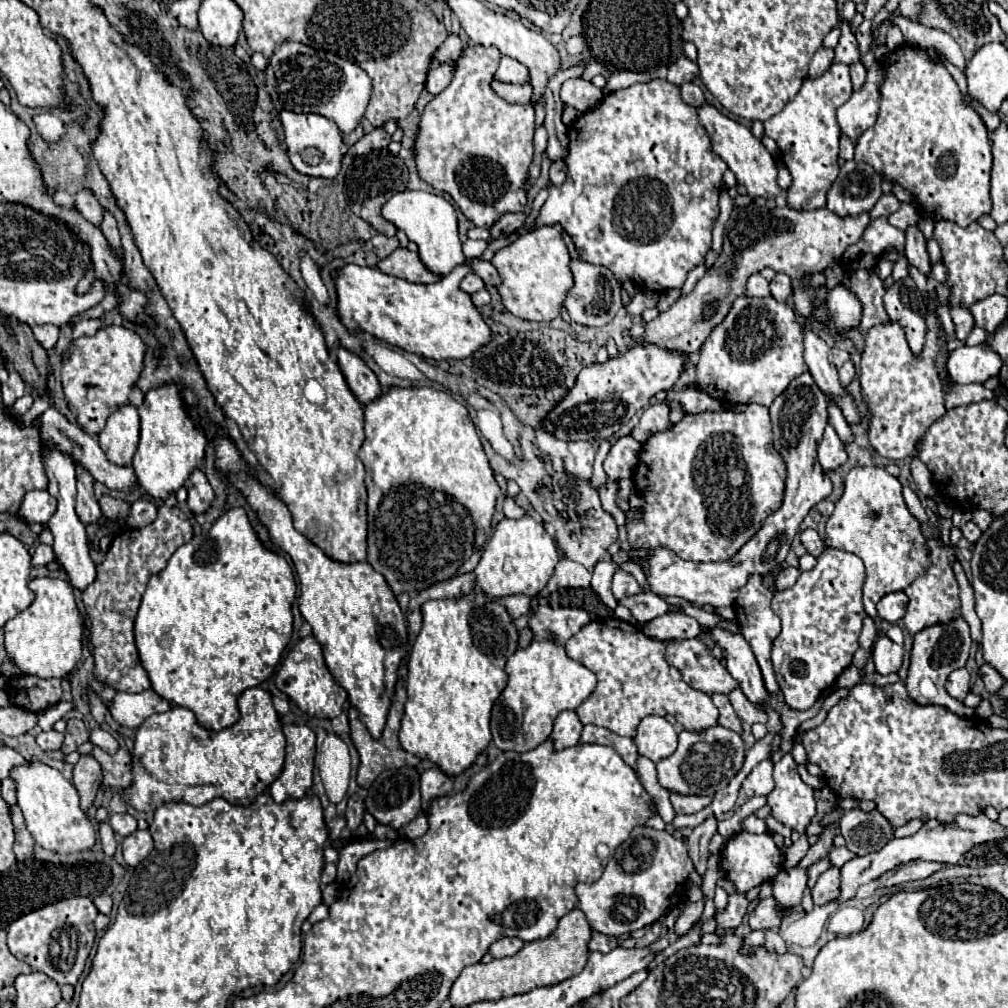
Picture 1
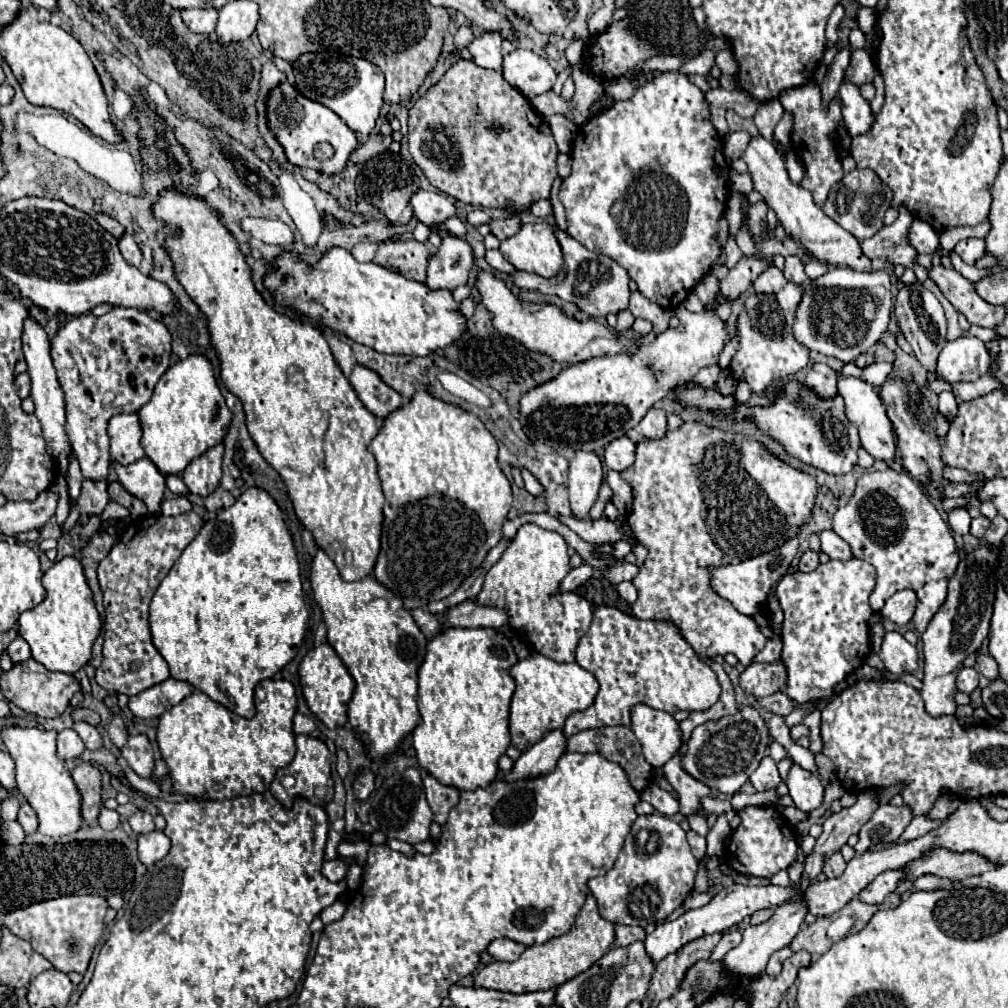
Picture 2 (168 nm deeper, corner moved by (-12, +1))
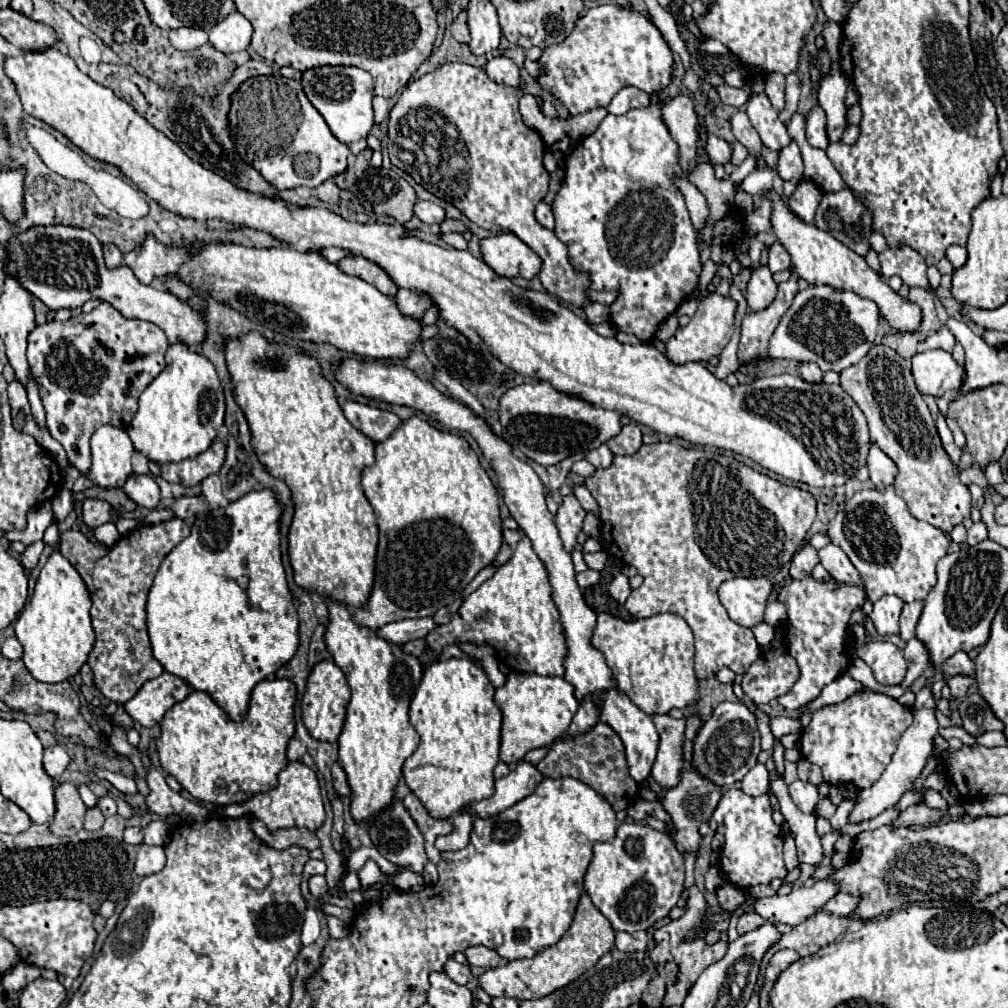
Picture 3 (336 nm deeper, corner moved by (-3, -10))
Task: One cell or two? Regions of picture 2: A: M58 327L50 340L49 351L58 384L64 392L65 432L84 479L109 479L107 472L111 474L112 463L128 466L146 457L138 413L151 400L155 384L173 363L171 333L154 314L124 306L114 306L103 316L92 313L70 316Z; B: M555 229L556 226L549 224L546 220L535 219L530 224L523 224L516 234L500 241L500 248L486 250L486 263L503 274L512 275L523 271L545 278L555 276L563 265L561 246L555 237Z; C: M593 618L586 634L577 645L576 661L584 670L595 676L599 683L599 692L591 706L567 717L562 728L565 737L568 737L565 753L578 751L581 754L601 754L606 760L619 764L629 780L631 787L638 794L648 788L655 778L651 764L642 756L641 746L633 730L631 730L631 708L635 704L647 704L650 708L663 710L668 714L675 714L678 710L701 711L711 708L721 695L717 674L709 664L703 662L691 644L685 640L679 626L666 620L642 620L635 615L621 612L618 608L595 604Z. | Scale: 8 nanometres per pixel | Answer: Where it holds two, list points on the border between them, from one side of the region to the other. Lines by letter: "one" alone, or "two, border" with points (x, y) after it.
A: two, border (137, 413), (117, 413), (107, 422), (106, 434), (109, 440), (109, 461), (111, 463)
B: two, border (498, 248), (500, 253), (517, 271)
C: two, border (629, 727), (624, 724), (604, 725), (602, 727), (583, 729), (568, 737)

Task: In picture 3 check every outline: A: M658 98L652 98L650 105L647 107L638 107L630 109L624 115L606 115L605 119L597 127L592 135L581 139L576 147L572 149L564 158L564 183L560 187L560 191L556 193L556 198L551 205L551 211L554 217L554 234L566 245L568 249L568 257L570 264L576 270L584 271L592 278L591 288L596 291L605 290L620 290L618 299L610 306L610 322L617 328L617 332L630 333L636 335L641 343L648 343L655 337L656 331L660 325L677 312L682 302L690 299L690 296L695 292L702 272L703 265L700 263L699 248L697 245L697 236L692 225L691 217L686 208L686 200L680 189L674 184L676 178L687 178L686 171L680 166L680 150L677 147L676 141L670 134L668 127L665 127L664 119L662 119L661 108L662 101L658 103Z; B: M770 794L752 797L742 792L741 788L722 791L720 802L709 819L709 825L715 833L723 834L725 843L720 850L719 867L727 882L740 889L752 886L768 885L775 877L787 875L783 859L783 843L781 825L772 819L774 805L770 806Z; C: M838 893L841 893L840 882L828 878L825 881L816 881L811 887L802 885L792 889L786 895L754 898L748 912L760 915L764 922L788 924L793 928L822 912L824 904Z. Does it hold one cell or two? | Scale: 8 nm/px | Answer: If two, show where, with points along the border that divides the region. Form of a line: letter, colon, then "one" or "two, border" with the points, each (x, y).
A: one
B: one
C: one

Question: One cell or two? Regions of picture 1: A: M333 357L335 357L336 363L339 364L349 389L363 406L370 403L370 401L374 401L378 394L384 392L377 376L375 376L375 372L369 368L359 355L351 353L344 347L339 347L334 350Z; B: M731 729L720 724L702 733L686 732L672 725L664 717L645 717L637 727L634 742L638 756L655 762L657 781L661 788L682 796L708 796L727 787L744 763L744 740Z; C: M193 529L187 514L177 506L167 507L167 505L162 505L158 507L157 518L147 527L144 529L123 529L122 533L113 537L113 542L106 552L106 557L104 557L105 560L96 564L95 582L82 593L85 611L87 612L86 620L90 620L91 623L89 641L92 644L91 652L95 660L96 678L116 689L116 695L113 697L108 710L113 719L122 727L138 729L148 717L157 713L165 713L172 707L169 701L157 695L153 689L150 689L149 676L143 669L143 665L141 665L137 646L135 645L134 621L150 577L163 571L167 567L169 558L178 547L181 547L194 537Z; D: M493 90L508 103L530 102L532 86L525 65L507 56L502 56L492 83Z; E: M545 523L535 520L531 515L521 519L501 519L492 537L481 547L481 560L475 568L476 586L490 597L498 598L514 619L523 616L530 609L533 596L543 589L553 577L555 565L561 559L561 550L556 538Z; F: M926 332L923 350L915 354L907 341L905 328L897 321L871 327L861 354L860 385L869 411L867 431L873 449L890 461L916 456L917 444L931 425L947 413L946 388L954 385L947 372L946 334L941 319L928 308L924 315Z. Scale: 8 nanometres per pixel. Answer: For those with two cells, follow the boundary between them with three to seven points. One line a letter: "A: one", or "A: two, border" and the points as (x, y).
A: one
B: two, border (679, 729), (677, 732), (677, 745), (674, 751), (661, 758), (655, 764)
C: two, border (149, 688), (134, 693), (116, 692)
D: two, border (495, 80), (501, 80), (504, 83), (529, 82)
E: two, border (532, 597), (527, 594), (511, 594), (498, 598)
F: one

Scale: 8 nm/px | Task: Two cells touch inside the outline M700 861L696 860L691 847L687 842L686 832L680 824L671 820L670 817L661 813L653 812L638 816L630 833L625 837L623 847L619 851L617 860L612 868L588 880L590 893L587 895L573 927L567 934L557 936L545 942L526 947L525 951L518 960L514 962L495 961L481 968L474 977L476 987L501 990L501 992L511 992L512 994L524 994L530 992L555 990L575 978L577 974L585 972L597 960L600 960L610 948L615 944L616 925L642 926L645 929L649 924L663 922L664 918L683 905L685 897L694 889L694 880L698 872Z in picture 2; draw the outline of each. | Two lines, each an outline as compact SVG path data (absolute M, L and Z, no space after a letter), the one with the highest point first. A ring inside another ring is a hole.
M661 813L638 816L612 868L588 880L590 893L595 896L599 913L613 925L642 926L663 922L664 918L683 905L685 897L694 889L694 880L700 861L696 860L687 842L686 832L680 824Z
M589 893L573 927L567 934L557 936L545 942L526 947L525 951L518 960L514 962L495 961L481 968L474 977L476 987L501 990L501 992L511 992L512 994L524 994L530 992L555 990L575 978L577 974L585 972L597 960L600 960L610 948L615 944L615 927L609 920L603 918L599 913L598 902Z

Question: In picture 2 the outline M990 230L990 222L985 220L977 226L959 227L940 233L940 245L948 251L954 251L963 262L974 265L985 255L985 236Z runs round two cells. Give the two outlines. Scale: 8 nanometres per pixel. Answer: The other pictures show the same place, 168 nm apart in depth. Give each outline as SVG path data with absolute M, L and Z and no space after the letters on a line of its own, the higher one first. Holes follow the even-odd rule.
M985 220L977 226L959 227L940 233L940 245L948 251L953 251L959 241L967 238L985 238L986 233L990 230L990 222Z
M967 238L958 242L953 251L958 254L963 262L974 265L976 260L985 255L985 239Z

